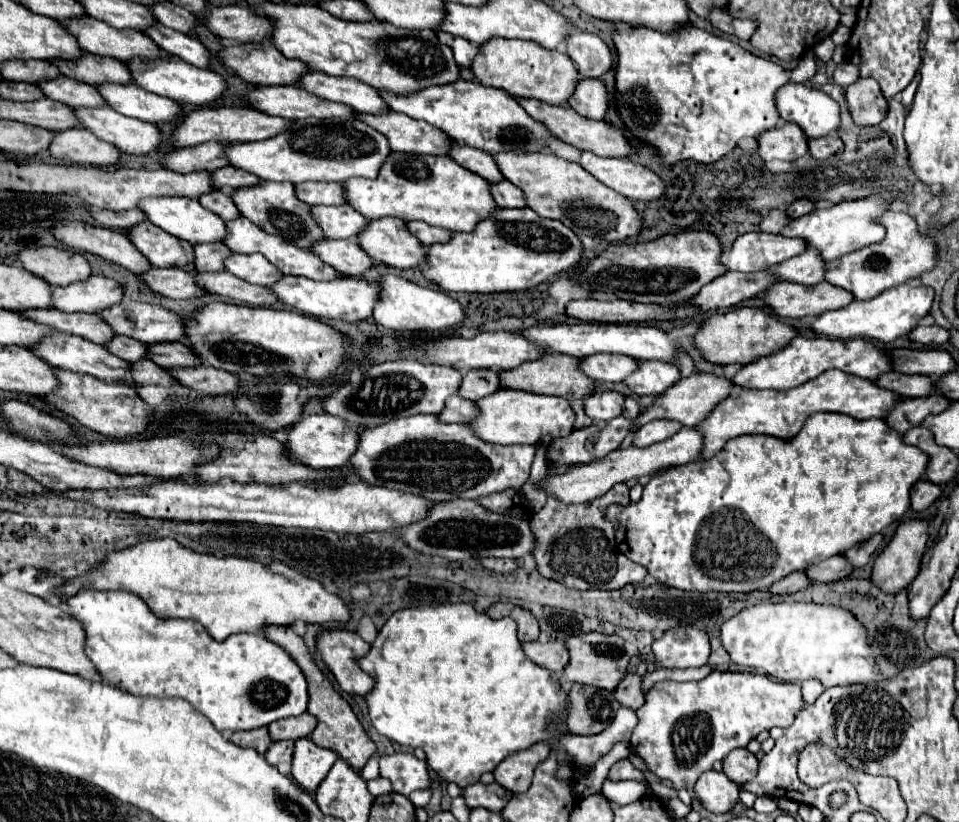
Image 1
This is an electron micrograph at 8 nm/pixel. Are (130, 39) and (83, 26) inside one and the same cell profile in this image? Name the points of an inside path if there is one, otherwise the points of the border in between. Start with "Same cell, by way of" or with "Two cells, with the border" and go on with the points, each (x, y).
Same cell, by way of (106, 38)

